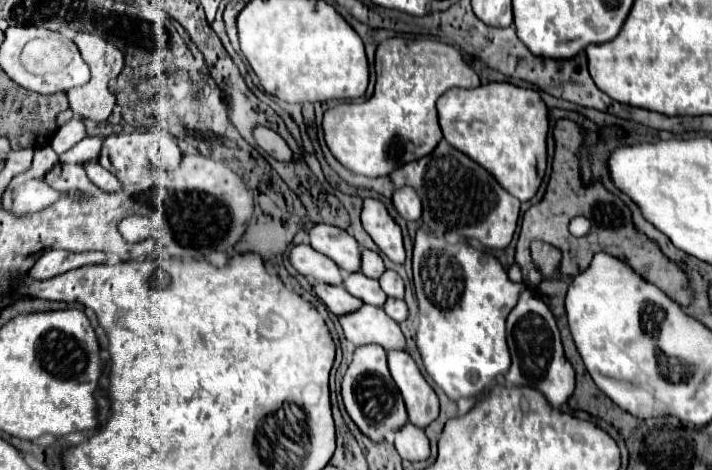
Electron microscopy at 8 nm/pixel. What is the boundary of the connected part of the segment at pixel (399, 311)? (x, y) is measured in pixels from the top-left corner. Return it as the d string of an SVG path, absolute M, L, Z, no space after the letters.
M387 299L387 303L383 305L383 309L385 309L385 313L391 317L391 319L395 319L397 323L401 323L401 321L405 321L407 319L407 315L409 315L409 311L407 311L407 303L403 301L403 299Z

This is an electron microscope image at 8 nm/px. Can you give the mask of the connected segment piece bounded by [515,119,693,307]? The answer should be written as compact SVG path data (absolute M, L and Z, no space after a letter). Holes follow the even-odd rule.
M559 119L557 125L555 125L555 131L553 131L553 137L555 137L553 173L551 173L545 197L535 207L529 207L527 213L523 215L521 235L519 235L519 241L517 241L515 261L523 269L525 283L535 287L543 279L541 273L537 273L537 269L533 267L533 261L531 261L531 255L529 255L529 245L525 245L525 239L559 239L557 245L563 253L563 261L561 261L561 267L559 267L561 273L579 275L581 271L587 269L587 265L591 263L591 257L597 251L605 251L605 253L609 253L613 257L619 257L621 261L633 265L633 269L641 277L645 277L645 281L663 289L681 307L687 307L693 301L693 289L691 289L691 283L689 283L689 275L675 261L667 259L661 253L661 249L659 249L659 255L657 255L657 243L635 229L629 207L619 197L605 191L601 181L591 183L587 187L581 183L579 159L581 159L581 145L583 145L585 131L575 121ZM577 215L583 215L583 217L591 219L591 231L585 237L573 237L567 229L569 221ZM581 239L591 239L591 257L589 257L589 243L581 241ZM657 259L659 259L659 269L657 269Z

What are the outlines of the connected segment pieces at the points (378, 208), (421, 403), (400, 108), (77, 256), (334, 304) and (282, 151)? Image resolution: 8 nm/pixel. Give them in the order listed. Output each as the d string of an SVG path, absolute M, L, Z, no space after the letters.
M363 199L361 209L361 223L375 245L395 263L405 261L405 249L401 239L401 227L389 215L385 203L381 199Z
M387 351L389 371L405 399L409 421L421 429L439 415L439 397L421 375L413 357L405 351Z
M385 39L375 55L377 85L371 99L357 105L335 105L325 111L323 131L331 153L349 171L379 177L403 163L429 155L443 139L437 121L437 99L449 87L479 87L479 77L463 53L433 39Z
M47 251L41 255L41 259L35 263L35 267L29 271L33 279L51 279L59 273L71 271L75 267L91 265L91 263L105 263L107 255L101 251L89 251L89 253L71 253L71 251Z
M313 285L315 293L319 295L319 299L327 305L327 309L335 315L343 315L343 313L355 313L357 309L361 309L363 301L353 297L343 285Z
M267 127L255 129L255 141L261 149L265 149L277 161L291 161L293 159L293 153L291 153L289 145L283 141L283 137Z

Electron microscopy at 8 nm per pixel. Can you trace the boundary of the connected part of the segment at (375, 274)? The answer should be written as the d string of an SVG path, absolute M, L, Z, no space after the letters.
M363 249L363 257L361 257L361 273L371 277L371 279L379 279L381 273L385 273L385 265L383 259L369 249Z

